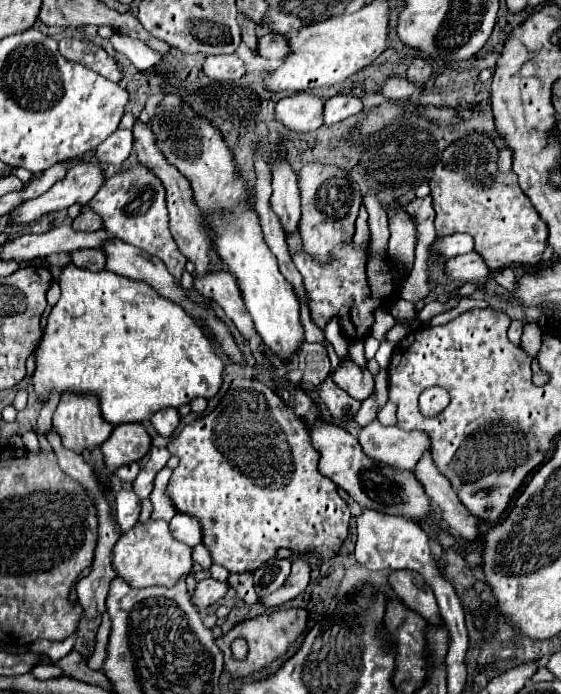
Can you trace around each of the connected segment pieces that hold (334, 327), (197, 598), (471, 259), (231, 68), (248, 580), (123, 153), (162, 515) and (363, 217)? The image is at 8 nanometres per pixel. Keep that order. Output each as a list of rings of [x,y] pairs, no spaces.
[[[334,317],[331,319],[324,330],[325,338],[332,344],[339,358],[344,358],[348,354],[348,343],[341,336],[341,329],[338,320]]]
[[[212,577],[208,579],[202,579],[196,583],[196,589],[192,593],[192,601],[194,601],[194,607],[198,609],[198,613],[204,613],[210,605],[218,603],[228,591],[228,585],[226,583],[220,583]]]
[[[476,251],[448,259],[446,271],[450,277],[454,277],[458,281],[482,281],[492,273],[488,269],[486,261]]]
[[[208,55],[204,63],[204,73],[212,79],[230,81],[240,79],[246,73],[246,69],[242,59],[236,55]]]
[[[230,573],[228,583],[234,585],[238,597],[240,597],[246,605],[258,603],[258,595],[256,595],[256,591],[254,591],[254,583],[252,583],[252,575],[250,575],[250,573]]]
[[[118,129],[98,145],[96,159],[100,163],[112,163],[120,167],[128,159],[130,151],[132,151],[132,131]]]
[[[164,467],[158,475],[156,475],[156,481],[154,481],[154,491],[150,495],[152,499],[152,505],[154,505],[154,511],[152,511],[152,519],[166,519],[170,521],[178,509],[172,507],[172,501],[168,499],[166,495],[166,485],[168,485],[168,479],[170,479],[170,467]]]
[[[364,205],[360,207],[360,213],[358,213],[356,233],[354,233],[354,243],[356,243],[356,245],[364,245],[364,243],[368,243],[368,213],[366,213]]]

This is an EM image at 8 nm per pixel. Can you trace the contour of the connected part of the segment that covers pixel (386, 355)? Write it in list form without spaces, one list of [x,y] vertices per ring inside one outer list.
[[[382,341],[382,343],[380,343],[380,349],[378,349],[378,353],[376,353],[376,361],[378,361],[378,365],[380,365],[382,369],[390,365],[392,349],[394,349],[394,345],[388,343],[388,341]]]

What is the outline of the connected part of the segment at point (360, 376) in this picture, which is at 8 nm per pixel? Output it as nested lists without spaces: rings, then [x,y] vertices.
[[[350,359],[340,363],[340,367],[334,371],[332,379],[338,385],[342,385],[342,389],[350,397],[354,397],[358,401],[364,401],[374,393],[374,377],[368,373],[368,369],[360,369]]]

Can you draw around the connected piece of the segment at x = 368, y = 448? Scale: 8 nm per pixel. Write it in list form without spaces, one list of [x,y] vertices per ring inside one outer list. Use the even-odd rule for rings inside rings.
[[[378,419],[360,429],[358,441],[370,459],[406,471],[414,469],[422,453],[430,449],[430,439],[426,433],[404,431],[396,425],[386,427]]]

